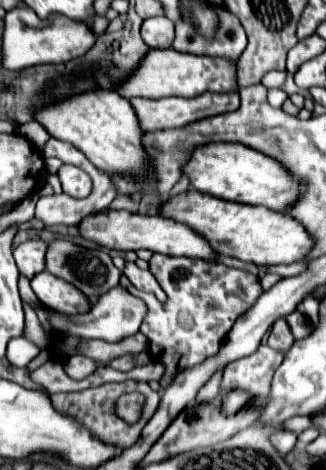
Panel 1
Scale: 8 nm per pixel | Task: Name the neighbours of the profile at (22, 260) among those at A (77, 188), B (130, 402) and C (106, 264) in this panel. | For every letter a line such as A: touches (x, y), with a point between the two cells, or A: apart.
A: apart
B: apart
C: touches (45, 256)

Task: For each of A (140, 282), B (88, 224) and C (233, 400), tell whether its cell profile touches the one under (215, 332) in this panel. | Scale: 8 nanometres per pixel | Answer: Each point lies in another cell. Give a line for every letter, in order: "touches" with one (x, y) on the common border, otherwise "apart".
A: touches (159, 286)
B: touches (184, 256)
C: apart

